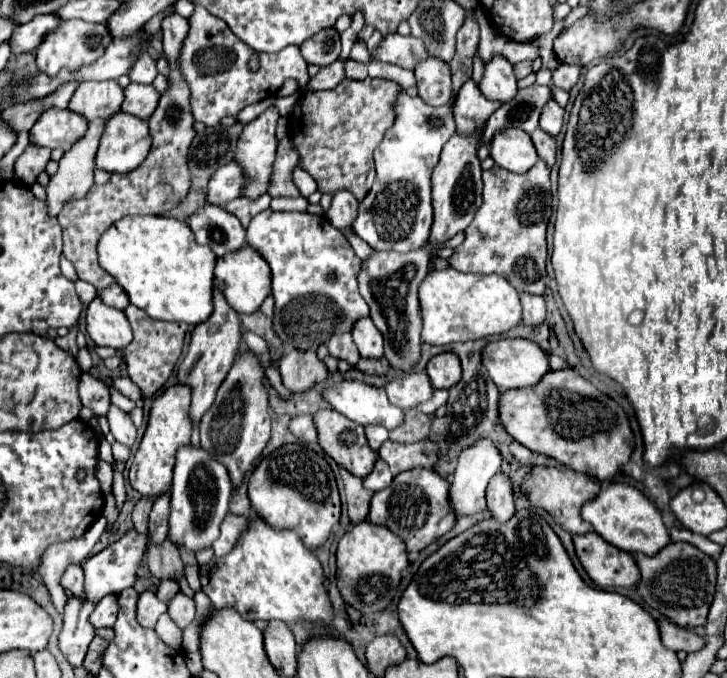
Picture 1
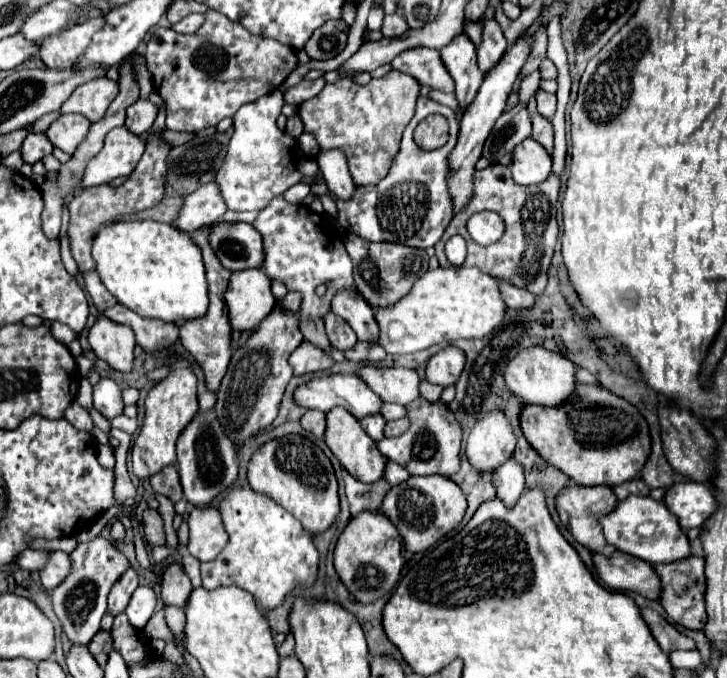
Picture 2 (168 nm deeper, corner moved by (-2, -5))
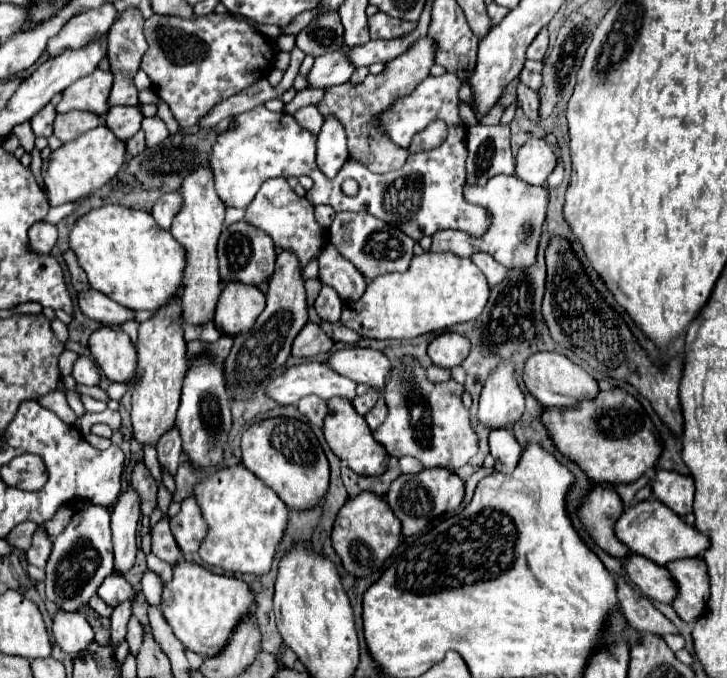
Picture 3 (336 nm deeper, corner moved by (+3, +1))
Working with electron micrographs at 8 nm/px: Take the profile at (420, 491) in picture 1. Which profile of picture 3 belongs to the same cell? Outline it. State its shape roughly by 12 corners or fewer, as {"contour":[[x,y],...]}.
{"contour":[[449,469],[401,475],[387,503],[403,535],[421,535],[463,501]]}

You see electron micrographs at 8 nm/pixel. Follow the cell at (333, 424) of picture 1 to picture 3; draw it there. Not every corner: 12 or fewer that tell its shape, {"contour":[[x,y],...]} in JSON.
{"contour":[[343,397],[329,399],[323,433],[355,473],[379,475],[389,453]]}

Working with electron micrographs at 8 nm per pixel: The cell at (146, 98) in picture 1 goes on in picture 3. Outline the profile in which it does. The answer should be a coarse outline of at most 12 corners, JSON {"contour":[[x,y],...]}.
{"contour":[[113,107],[105,125],[127,141],[141,129],[139,107]]}

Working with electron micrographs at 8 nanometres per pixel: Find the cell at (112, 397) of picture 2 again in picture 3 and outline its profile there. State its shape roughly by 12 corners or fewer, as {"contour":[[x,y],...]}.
{"contour":[[77,357],[77,383],[99,385],[101,375],[91,357]]}

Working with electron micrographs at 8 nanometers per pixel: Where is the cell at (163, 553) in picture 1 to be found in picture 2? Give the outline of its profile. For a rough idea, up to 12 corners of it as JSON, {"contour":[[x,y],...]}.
{"contour":[[146,509],[142,525],[148,547],[164,547],[166,535],[156,509]]}

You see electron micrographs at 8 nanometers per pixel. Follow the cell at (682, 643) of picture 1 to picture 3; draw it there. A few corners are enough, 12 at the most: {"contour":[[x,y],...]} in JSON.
{"contour":[[617,579],[617,599],[639,633],[675,633],[675,625]]}

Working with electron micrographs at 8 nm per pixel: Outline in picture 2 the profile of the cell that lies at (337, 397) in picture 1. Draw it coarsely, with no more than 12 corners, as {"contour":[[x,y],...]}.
{"contour":[[358,375],[316,377],[294,401],[358,421],[382,413],[382,399]]}

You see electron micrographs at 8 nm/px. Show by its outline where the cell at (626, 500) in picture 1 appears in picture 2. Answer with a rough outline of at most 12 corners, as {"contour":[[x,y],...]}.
{"contour":[[628,495],[604,537],[652,565],[692,555],[662,501]]}

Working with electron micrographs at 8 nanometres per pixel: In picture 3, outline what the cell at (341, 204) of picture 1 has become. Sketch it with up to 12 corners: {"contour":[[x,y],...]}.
{"contour":[[335,115],[317,135],[317,165],[331,179],[347,161],[347,135]]}

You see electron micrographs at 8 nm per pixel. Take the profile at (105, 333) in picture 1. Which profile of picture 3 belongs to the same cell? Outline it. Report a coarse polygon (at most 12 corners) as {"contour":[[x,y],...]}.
{"contour":[[97,329],[89,349],[107,379],[129,383],[137,351],[121,329]]}

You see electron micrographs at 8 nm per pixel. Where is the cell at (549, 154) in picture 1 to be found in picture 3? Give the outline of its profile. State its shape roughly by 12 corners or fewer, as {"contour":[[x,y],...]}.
{"contour":[[517,85],[523,113],[537,121],[539,97],[533,89]]}

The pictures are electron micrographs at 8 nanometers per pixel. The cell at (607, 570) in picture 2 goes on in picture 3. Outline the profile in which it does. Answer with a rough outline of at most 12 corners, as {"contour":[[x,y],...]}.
{"contour":[[641,555],[625,571],[649,599],[671,605],[677,585],[665,567]]}

